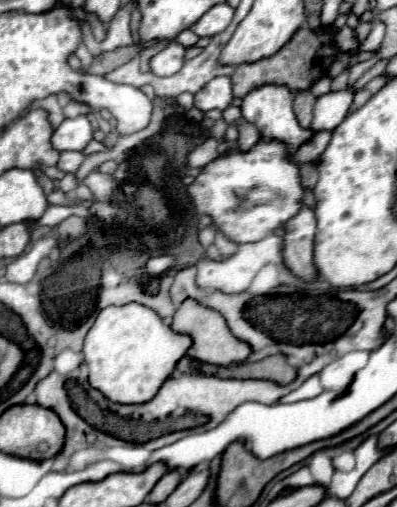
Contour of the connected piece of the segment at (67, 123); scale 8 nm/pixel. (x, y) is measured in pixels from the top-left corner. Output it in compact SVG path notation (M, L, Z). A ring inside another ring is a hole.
M87 115L65 119L51 137L53 149L61 151L81 151L93 139L93 127Z

